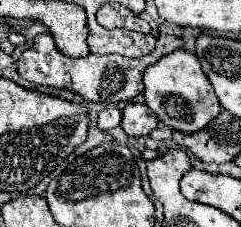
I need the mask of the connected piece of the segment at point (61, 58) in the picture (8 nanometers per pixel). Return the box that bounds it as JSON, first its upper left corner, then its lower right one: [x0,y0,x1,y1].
[16,33,184,105]

